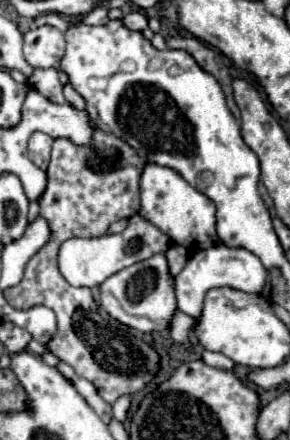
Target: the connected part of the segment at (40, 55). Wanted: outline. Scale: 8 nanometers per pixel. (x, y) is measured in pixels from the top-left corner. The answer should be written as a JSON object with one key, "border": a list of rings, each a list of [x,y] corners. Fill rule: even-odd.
{"border":[[[52,26],[32,28],[24,34],[24,56],[34,68],[58,68],[64,56],[64,34]]]}

